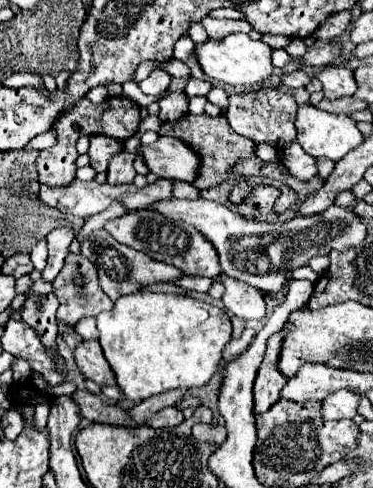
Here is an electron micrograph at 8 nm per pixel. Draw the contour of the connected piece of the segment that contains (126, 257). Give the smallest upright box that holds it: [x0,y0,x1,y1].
[82,229,184,301]

